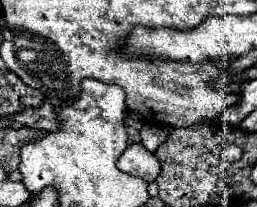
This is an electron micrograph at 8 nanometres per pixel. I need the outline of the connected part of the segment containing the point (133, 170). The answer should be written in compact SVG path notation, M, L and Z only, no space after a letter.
M141 143L129 145L125 149L125 153L119 157L117 167L123 173L129 173L129 175L135 175L135 177L145 179L147 183L155 181L155 177L161 171L161 165L159 165L157 157L153 153L149 153Z

